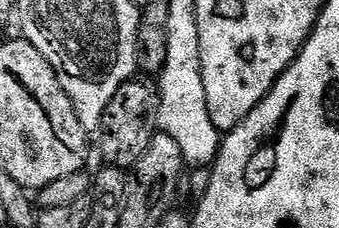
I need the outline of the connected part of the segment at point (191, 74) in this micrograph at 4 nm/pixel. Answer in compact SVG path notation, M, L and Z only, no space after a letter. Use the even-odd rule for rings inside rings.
M168 30L165 34L166 55L163 67L157 75L159 80L159 93L157 89L157 103L159 99L159 127L162 134L173 137L180 150L180 160L191 167L203 167L215 162L215 155L221 146L221 132L209 121L207 106L203 100L203 82L200 77L199 65L199 39L187 35L175 35Z

